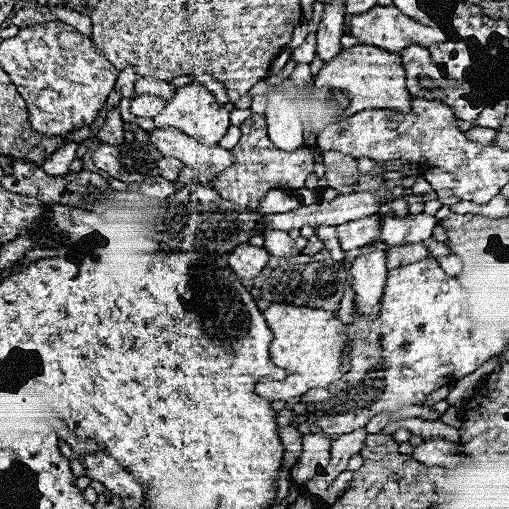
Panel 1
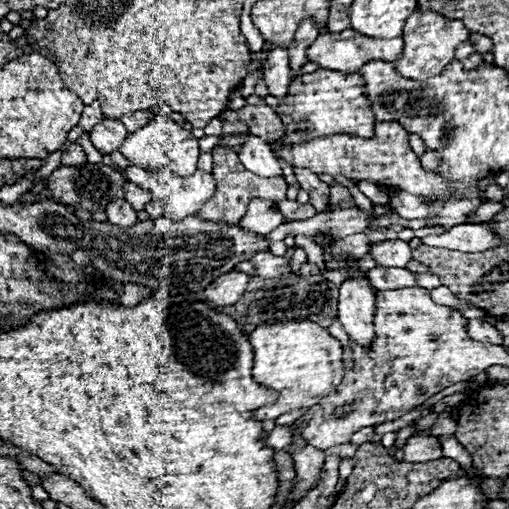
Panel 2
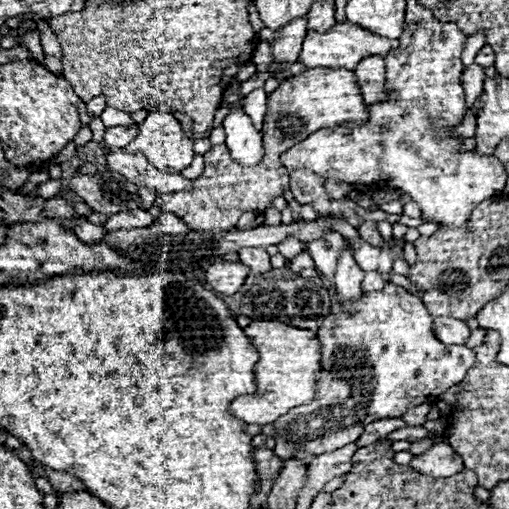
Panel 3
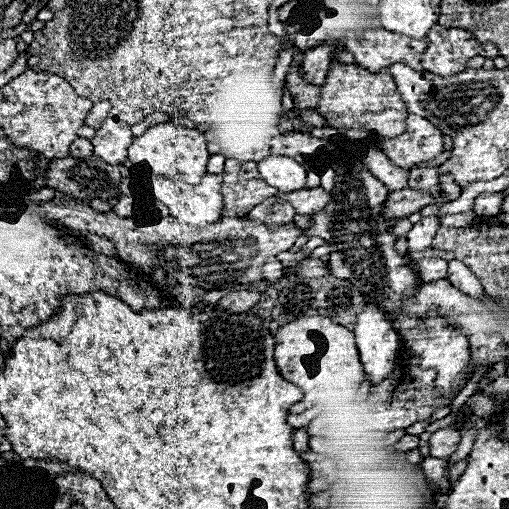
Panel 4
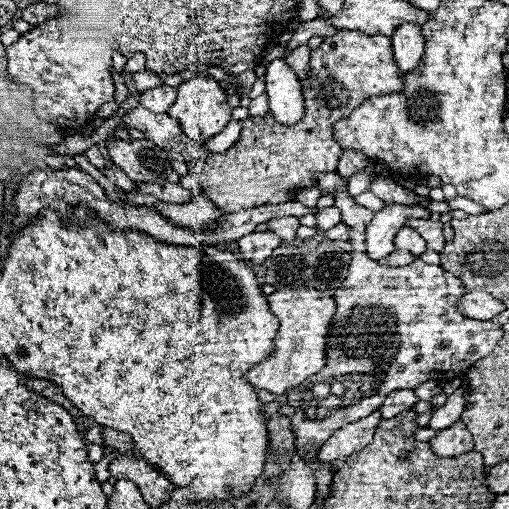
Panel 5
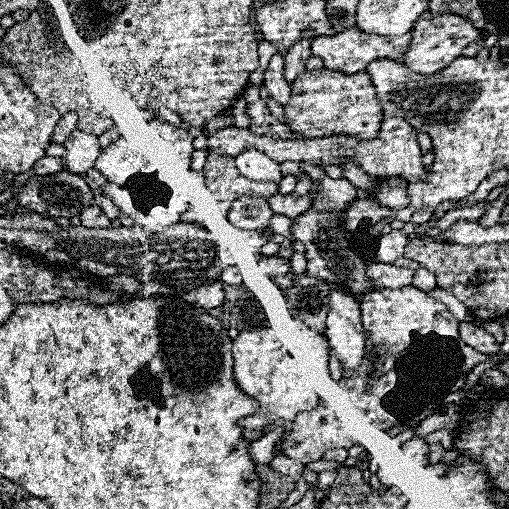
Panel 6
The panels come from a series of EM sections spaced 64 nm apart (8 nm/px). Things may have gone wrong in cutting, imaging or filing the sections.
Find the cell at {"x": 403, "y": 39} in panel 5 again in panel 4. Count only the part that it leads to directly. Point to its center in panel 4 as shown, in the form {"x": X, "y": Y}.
{"x": 500, "y": 118}

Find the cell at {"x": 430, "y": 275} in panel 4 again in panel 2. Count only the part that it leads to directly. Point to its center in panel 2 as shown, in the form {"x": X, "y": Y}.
{"x": 382, "y": 278}

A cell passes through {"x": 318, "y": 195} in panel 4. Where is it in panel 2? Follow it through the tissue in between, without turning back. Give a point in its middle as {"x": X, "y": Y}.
{"x": 291, "y": 210}

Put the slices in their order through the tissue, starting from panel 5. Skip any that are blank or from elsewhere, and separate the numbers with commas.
5, 3, 1, 2, 6, 4

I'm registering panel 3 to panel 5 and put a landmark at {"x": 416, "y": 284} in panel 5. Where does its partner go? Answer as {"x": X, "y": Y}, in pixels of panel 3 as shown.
{"x": 384, "y": 313}

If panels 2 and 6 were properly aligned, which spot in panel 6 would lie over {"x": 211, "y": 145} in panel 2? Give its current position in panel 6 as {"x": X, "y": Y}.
{"x": 205, "y": 144}

